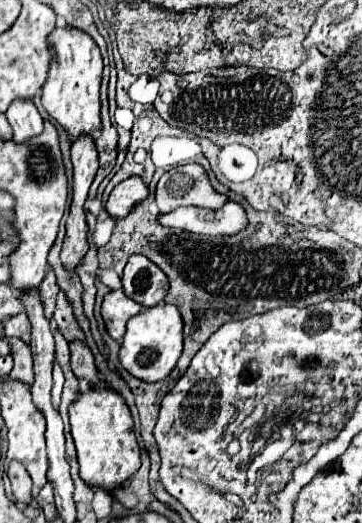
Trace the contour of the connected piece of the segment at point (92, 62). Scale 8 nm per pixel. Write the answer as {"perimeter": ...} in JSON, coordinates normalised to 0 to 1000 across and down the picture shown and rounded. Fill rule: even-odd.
{"perimeter":[[[157,50],[135,65],[130,84],[141,88],[141,126],[113,184],[124,210],[157,237],[169,237],[191,252],[196,268],[224,256],[257,256],[257,264],[268,264],[279,249],[273,168],[285,134],[273,88],[240,61],[202,50]]]}

